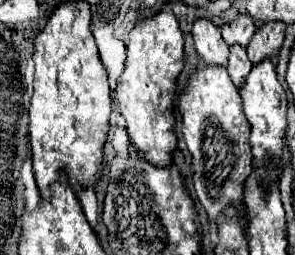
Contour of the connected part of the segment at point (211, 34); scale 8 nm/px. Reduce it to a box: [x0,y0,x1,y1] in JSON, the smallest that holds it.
[192,17,228,65]

